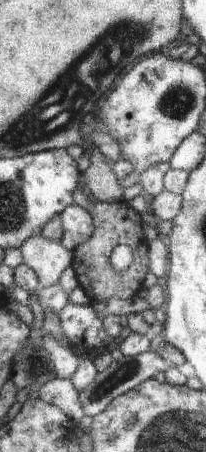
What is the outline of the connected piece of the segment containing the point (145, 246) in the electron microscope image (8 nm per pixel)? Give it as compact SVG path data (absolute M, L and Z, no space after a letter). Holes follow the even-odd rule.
M78 186L78 192L74 194L74 204L86 209L93 217L92 236L73 250L72 268L75 270L79 287L92 302L107 301L110 298L132 298L143 288L144 276L150 270L150 233L142 223L140 215L134 212L126 201L96 202L88 196L85 187L81 186ZM118 245L128 245L133 252L133 262L124 272L114 272L114 268L110 266L110 253Z

